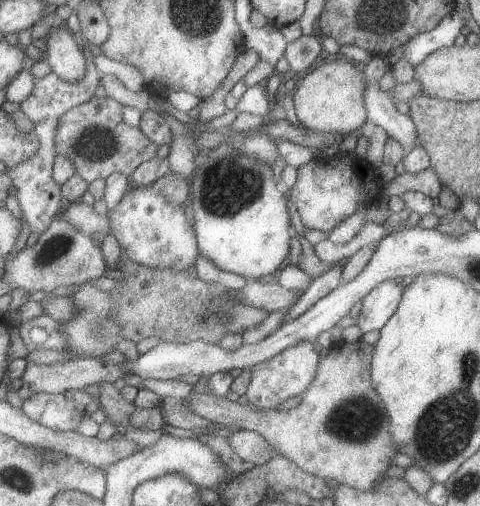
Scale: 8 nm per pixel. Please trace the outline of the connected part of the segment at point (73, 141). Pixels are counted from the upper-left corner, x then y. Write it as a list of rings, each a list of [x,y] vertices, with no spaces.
[[[94,96],[89,102],[75,107],[58,121],[57,150],[59,156],[68,156],[77,165],[79,174],[89,182],[108,179],[116,172],[130,176],[147,161],[159,157],[158,145],[140,127],[128,125],[125,105],[108,96]]]

